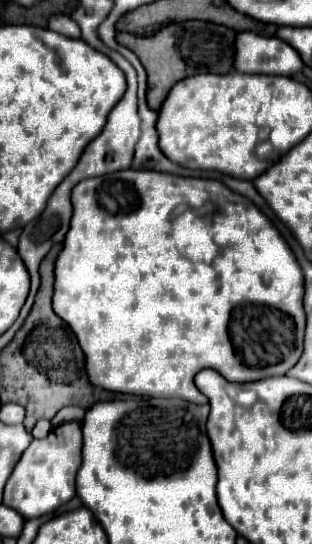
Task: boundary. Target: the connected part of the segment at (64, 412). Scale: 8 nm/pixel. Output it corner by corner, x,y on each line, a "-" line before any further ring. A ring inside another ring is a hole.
69,406
69,408
61,408
51,422
53,422
53,426
57,426
57,424
63,424
63,422
71,422
71,420
81,422
81,418
83,418
81,408
71,408
71,406

